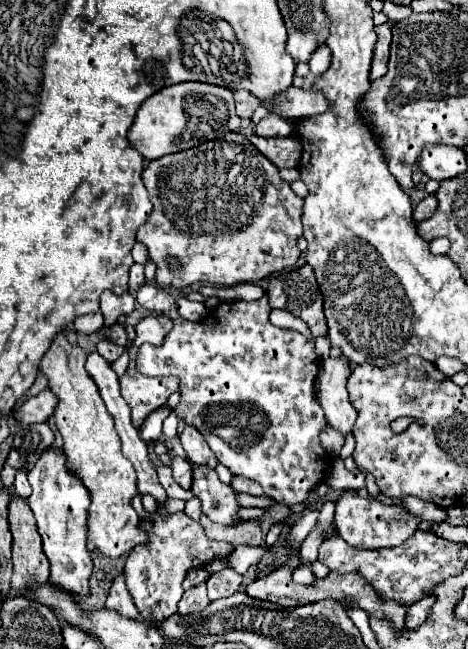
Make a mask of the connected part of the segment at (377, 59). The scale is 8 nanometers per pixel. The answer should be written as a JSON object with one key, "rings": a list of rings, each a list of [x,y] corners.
{"rings":[[[382,24],[376,26],[376,34],[378,34],[378,42],[376,42],[376,52],[374,52],[374,60],[372,60],[372,70],[370,70],[370,78],[382,78],[386,74],[386,64],[388,64],[388,54],[390,54],[390,24]]]}

